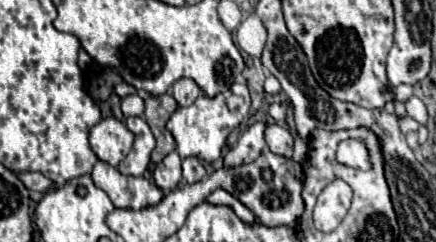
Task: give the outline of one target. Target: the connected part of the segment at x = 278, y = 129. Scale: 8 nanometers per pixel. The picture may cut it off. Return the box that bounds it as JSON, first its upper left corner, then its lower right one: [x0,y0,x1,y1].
[264,124,294,158]

